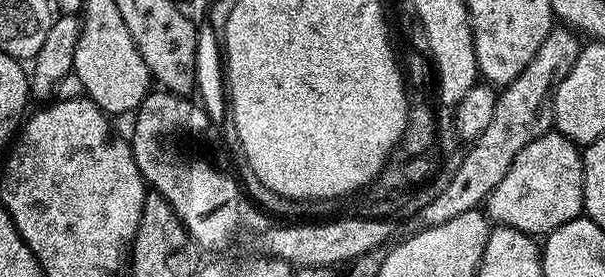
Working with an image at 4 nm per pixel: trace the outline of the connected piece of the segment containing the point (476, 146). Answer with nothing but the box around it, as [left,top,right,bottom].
[419,28,581,226]

